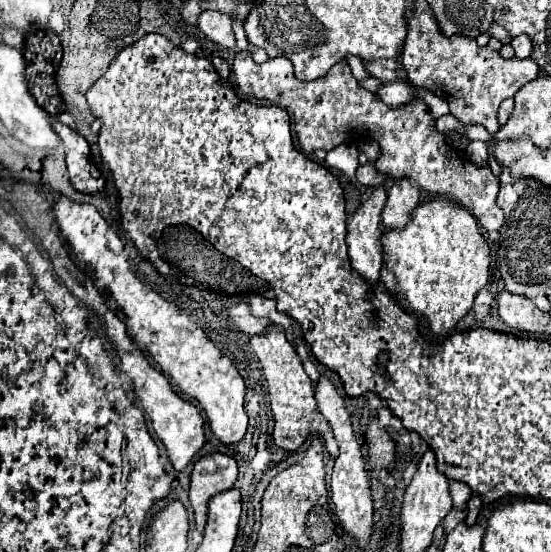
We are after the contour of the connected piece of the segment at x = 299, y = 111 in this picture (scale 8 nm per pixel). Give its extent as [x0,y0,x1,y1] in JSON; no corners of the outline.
[232,51,504,233]

